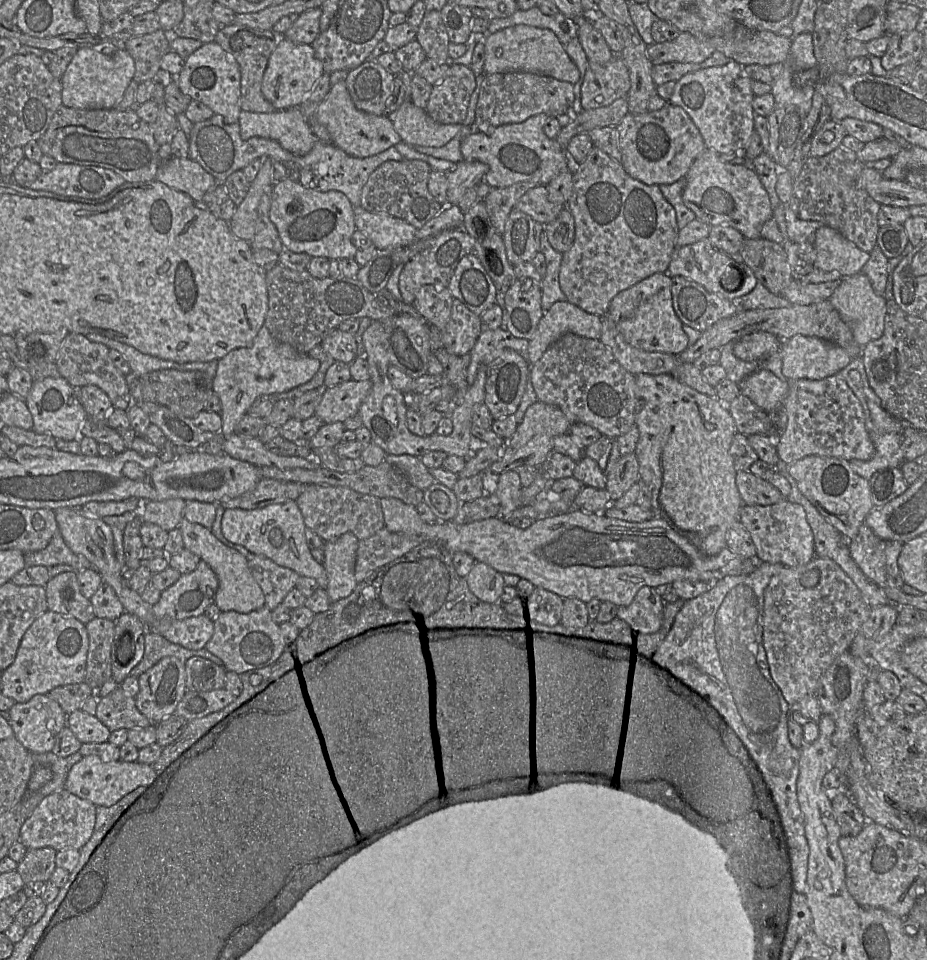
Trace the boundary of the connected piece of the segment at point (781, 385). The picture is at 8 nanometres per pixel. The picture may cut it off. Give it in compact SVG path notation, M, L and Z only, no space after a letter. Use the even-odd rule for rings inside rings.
M759 368L737 385L741 394L748 397L755 405L767 413L776 413L782 408L790 389L790 382L779 379L764 368Z

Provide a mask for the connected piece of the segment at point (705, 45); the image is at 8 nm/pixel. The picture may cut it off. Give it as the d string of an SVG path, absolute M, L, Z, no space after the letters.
M680 32L671 41L649 45L646 53L653 65L659 65L668 62L702 63L715 51L708 41L688 32Z

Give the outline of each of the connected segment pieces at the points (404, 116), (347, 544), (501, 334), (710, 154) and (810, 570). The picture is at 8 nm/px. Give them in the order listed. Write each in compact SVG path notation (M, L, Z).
M402 69L398 74L395 75L400 77L405 86L405 100L397 111L395 111L393 114L388 114L387 116L392 121L394 129L401 137L402 142L405 142L410 146L444 146L460 133L462 124L438 123L428 115L425 109L419 108L413 104L410 99L412 73L413 72L408 72L405 69Z
M345 533L338 540L324 544L323 566L328 576L325 590L332 603L348 597L357 585L355 564L358 547L359 540L352 533Z
M482 322L481 333L470 351L471 359L466 372L468 386L474 383L479 367L486 365L489 368L492 361L500 357L505 349L512 349L527 360L528 344L526 339L516 338L500 327L490 329Z
M705 149L692 163L686 174L682 199L696 218L710 226L725 225L738 230L744 238L760 238L763 224L773 217L768 193L755 171L744 164L737 165L720 159L719 153Z
M814 557L802 566L785 566L770 579L764 591L762 643L771 677L788 704L792 705L803 697L816 693L821 676L839 655L849 650L871 610L852 579L829 558Z

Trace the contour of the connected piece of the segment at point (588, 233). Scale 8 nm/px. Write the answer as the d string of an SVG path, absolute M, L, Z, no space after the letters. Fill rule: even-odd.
M593 147L583 162L578 165L573 175L572 192L567 201L567 207L574 217L575 235L571 248L563 253L560 265L559 284L569 303L574 304L582 310L598 316L607 315L612 299L641 280L655 274L665 273L668 269L671 256L675 250L679 228L676 221L676 213L672 205L665 199L658 185L647 185L632 178L624 169L621 163L612 159L608 154L599 148Z

